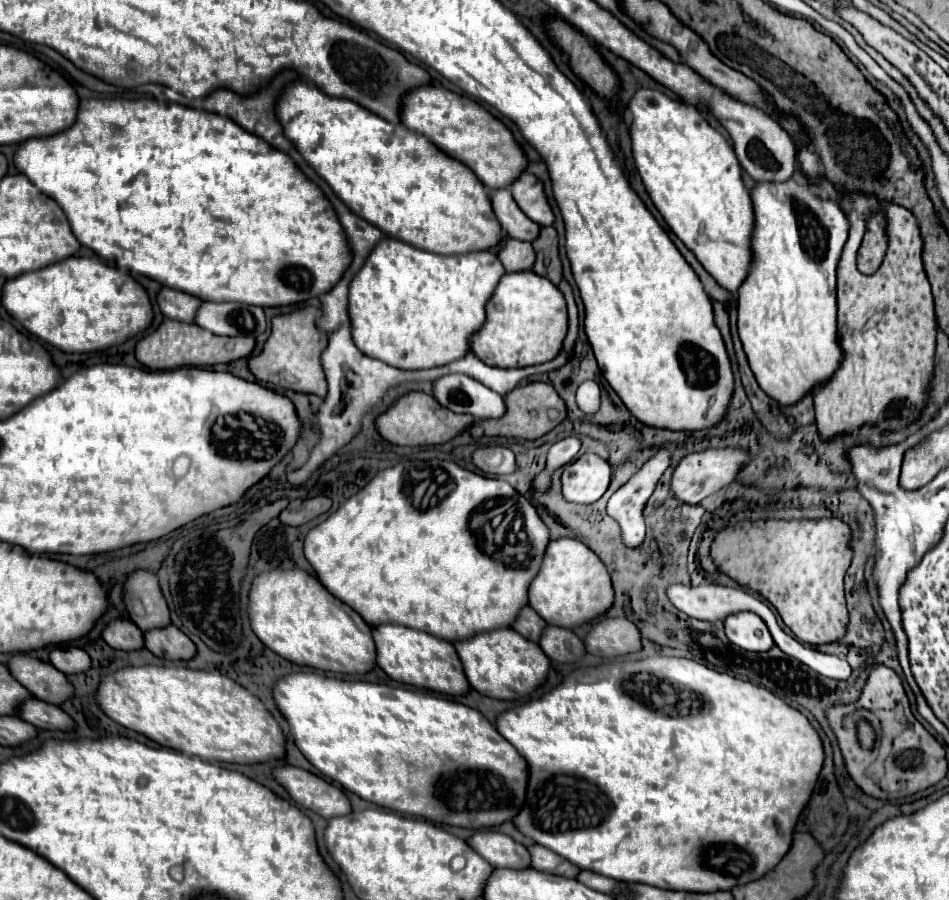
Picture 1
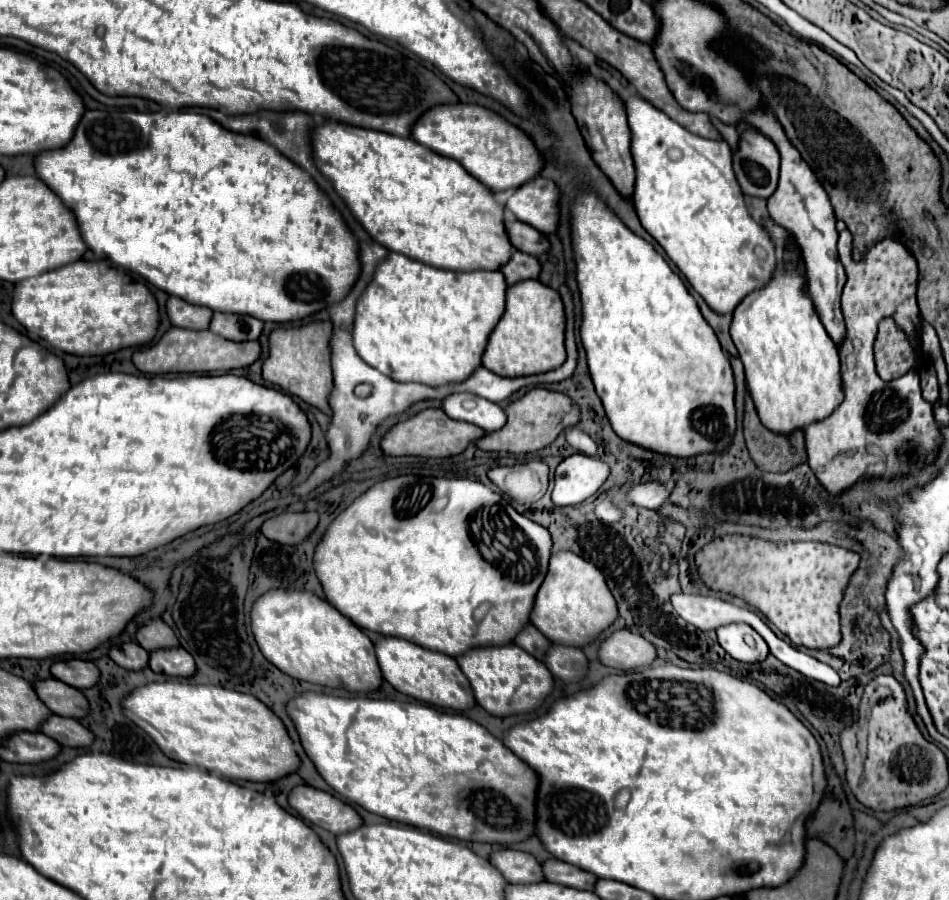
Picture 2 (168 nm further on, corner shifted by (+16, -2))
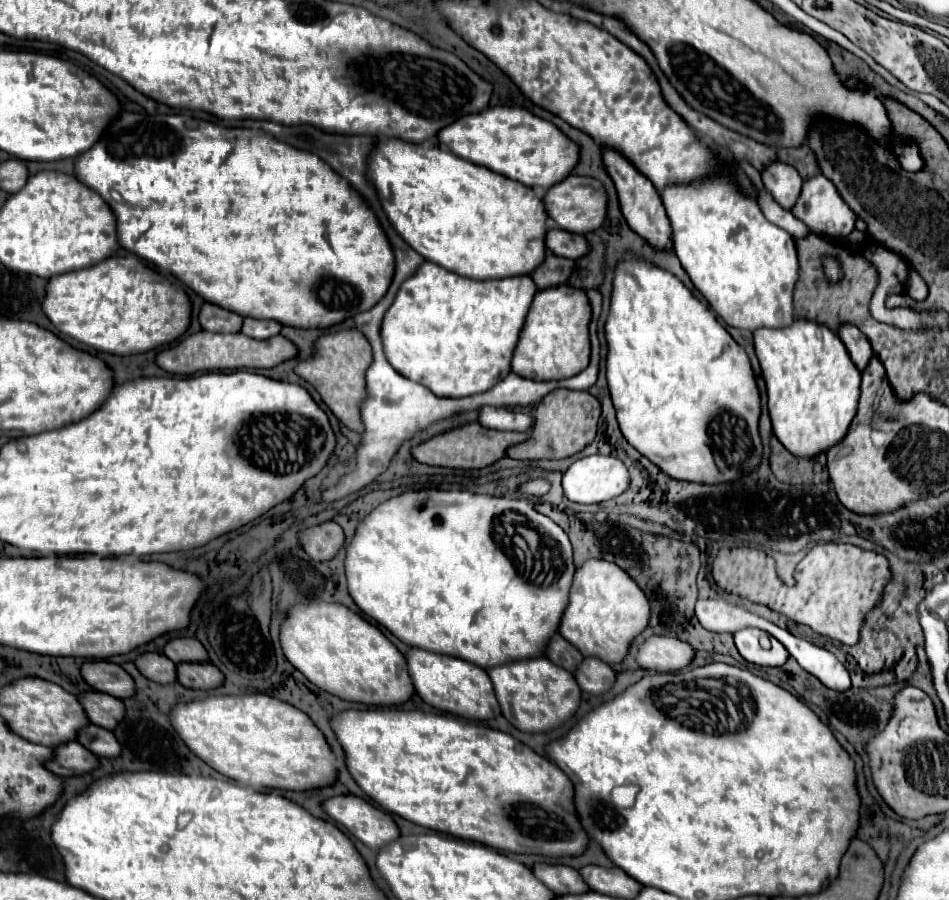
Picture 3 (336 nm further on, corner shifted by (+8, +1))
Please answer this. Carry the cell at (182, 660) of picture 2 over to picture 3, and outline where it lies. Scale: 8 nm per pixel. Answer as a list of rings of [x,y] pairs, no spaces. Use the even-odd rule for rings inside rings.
[[[208,662],[178,664],[178,682],[190,690],[214,690],[224,684],[224,674]]]

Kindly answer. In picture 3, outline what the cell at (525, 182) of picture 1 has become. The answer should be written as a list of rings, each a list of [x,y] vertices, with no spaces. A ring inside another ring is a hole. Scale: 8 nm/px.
[[[570,174],[566,180],[562,180],[560,184],[554,184],[548,190],[544,202],[546,202],[548,216],[554,222],[558,222],[562,230],[578,232],[578,234],[588,234],[592,230],[598,230],[604,224],[606,214],[608,214],[608,194],[606,194],[604,184],[588,176]]]

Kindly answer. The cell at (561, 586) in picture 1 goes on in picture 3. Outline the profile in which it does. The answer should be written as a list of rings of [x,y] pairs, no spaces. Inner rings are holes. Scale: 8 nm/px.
[[[586,560],[576,570],[570,590],[570,604],[564,612],[560,634],[576,646],[586,658],[598,658],[606,664],[620,664],[632,640],[648,628],[650,600],[646,592],[618,566],[606,560]]]

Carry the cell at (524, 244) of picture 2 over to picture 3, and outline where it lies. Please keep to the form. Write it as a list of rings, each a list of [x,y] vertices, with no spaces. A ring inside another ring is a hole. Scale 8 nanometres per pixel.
[[[550,230],[546,236],[546,246],[552,254],[564,258],[582,258],[590,252],[590,244],[582,234],[564,232],[564,230]]]

